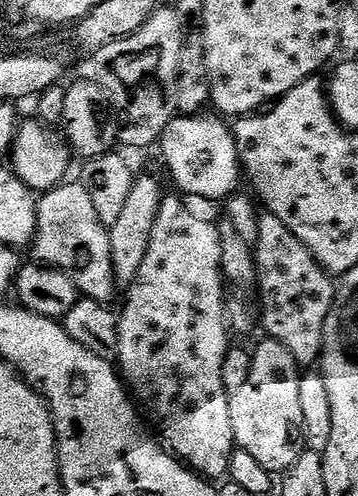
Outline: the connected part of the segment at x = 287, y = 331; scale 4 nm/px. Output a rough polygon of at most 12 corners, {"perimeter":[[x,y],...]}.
{"perimeter":[[266,211],[254,245],[263,329],[323,355],[337,281]]}

